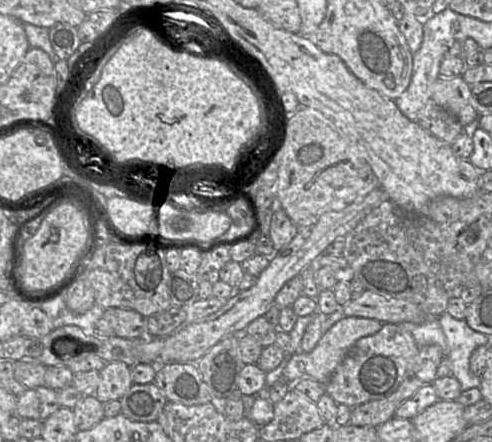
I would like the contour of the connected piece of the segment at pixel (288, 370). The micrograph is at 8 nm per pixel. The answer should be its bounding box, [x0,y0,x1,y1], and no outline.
[282,317,383,385]

